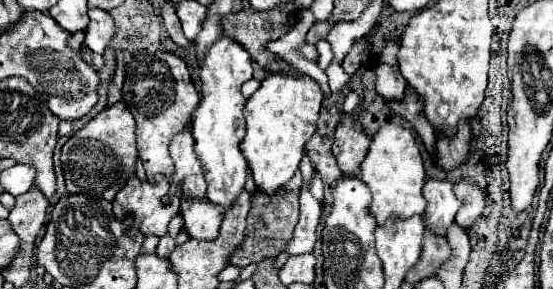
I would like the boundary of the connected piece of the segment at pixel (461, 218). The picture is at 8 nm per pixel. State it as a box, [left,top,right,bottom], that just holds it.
[454,180,486,230]

